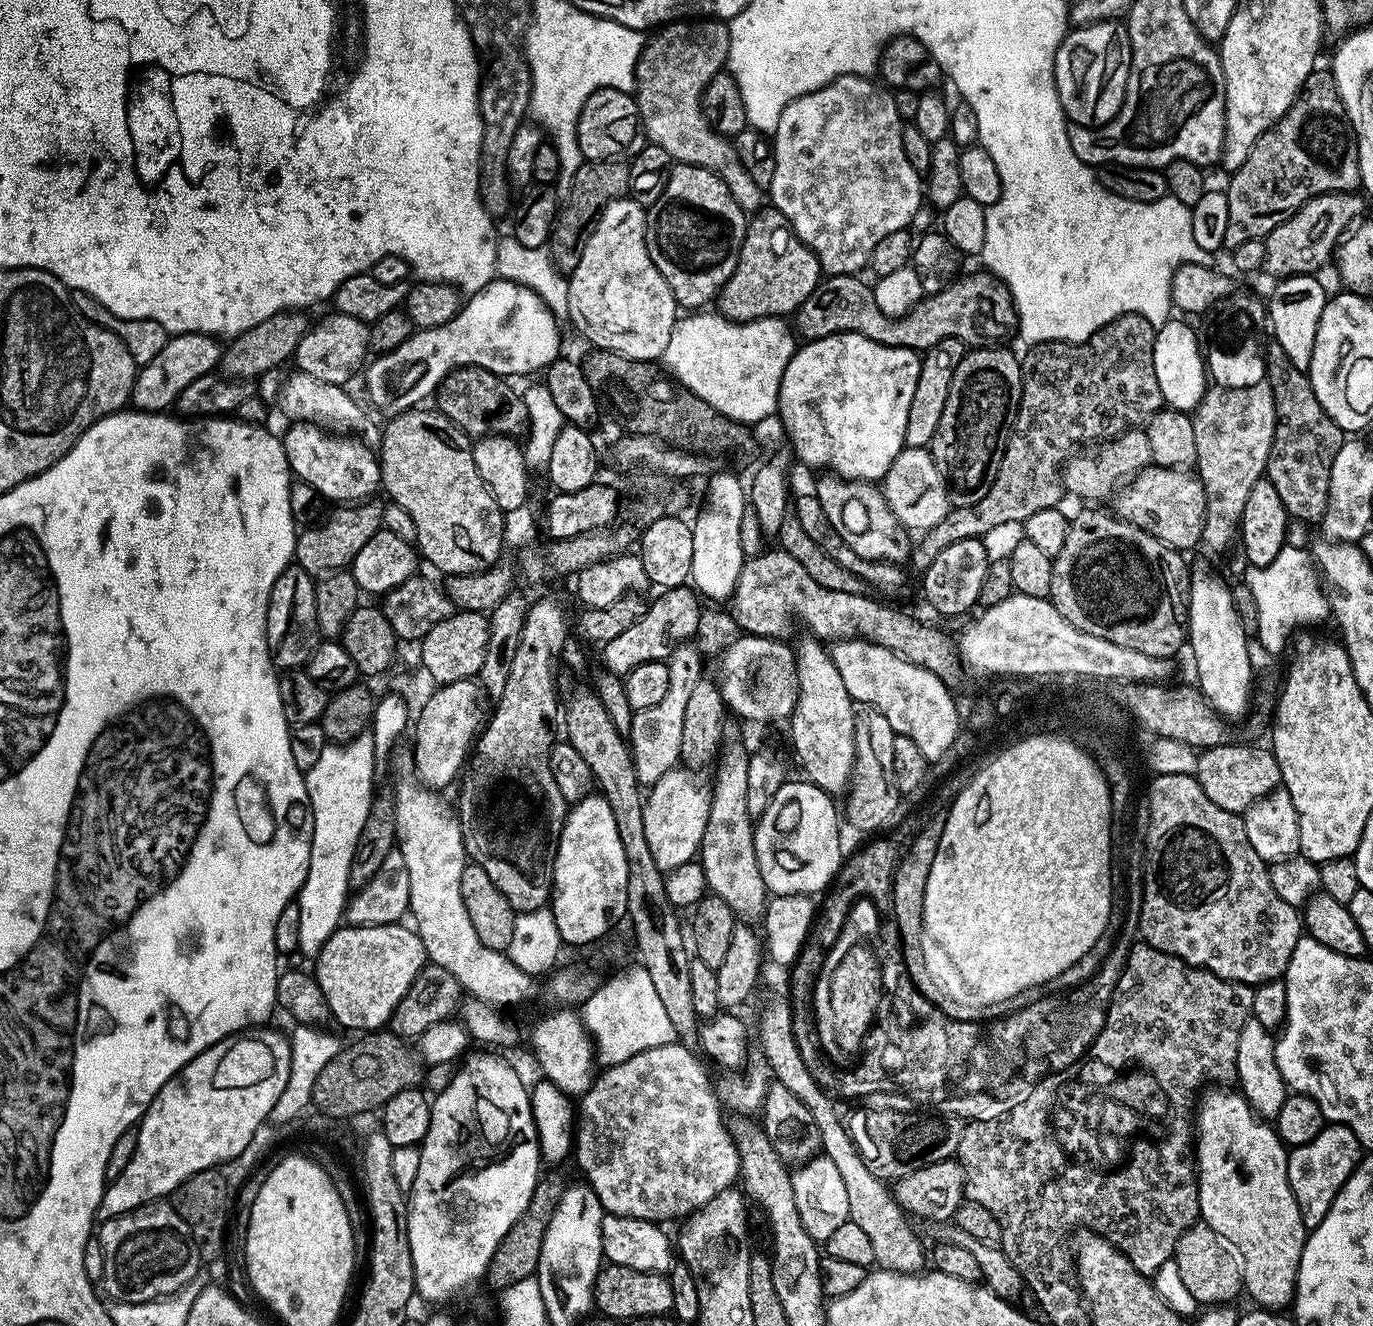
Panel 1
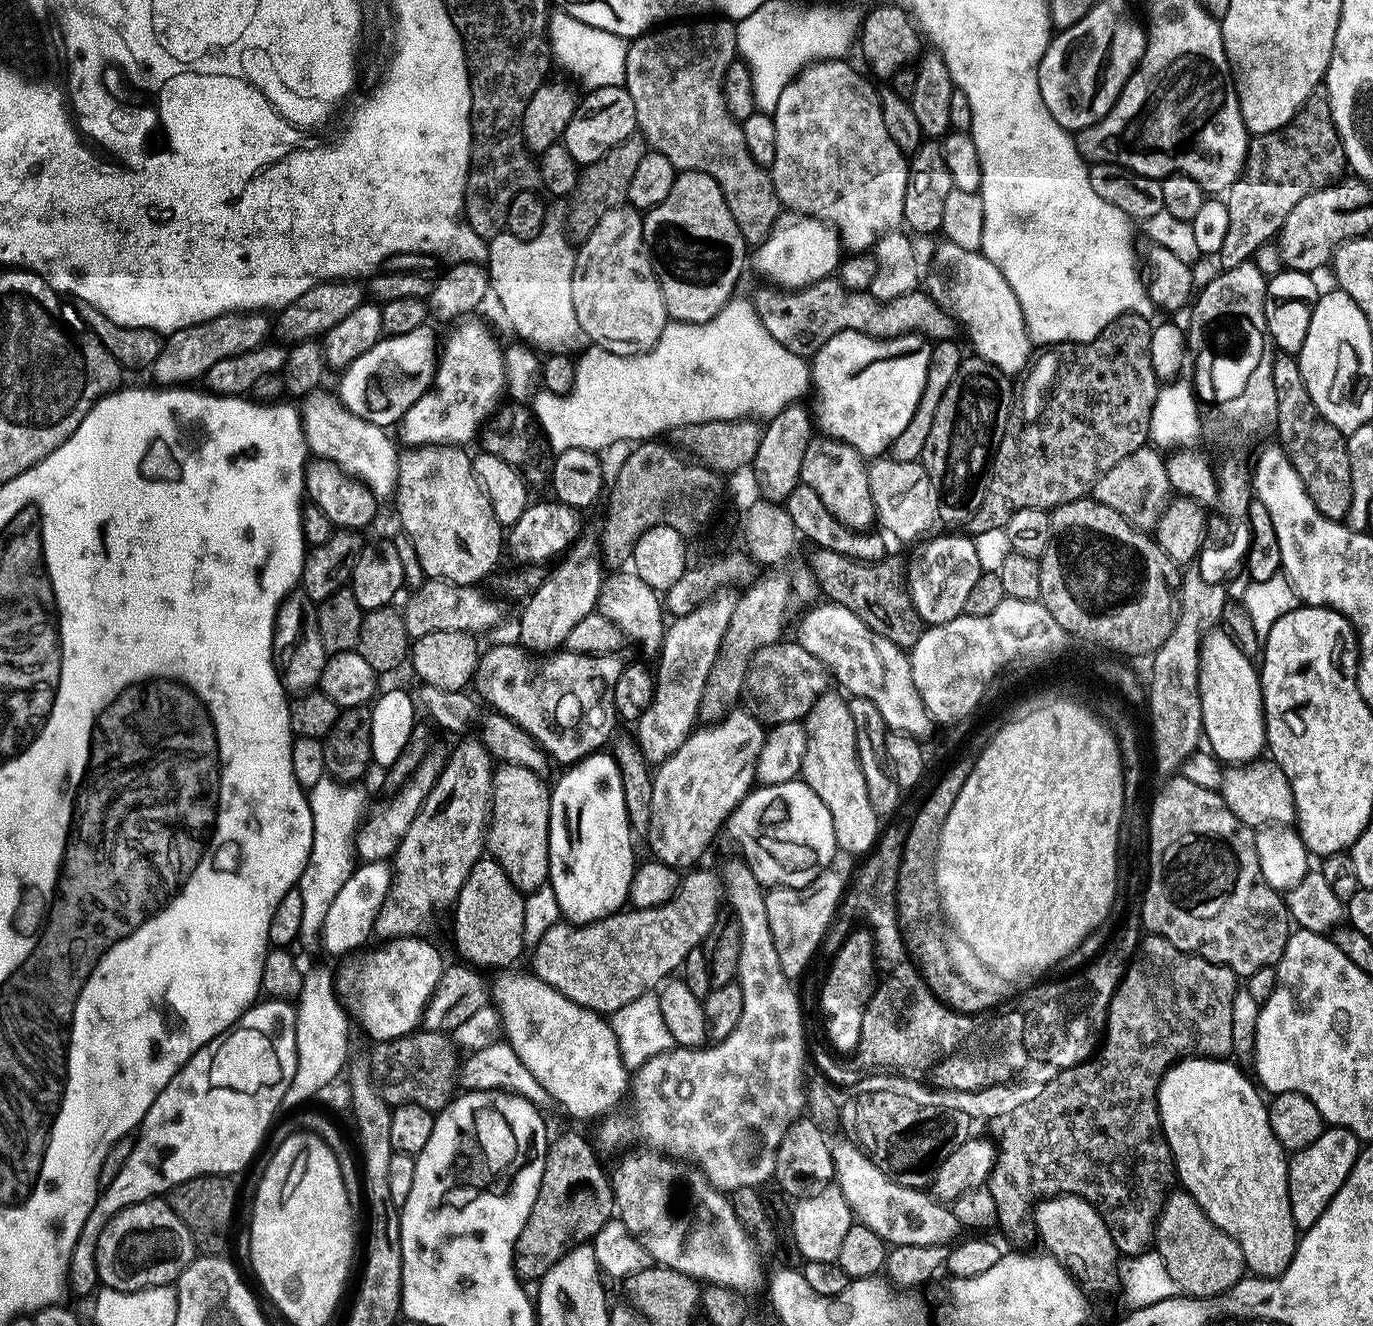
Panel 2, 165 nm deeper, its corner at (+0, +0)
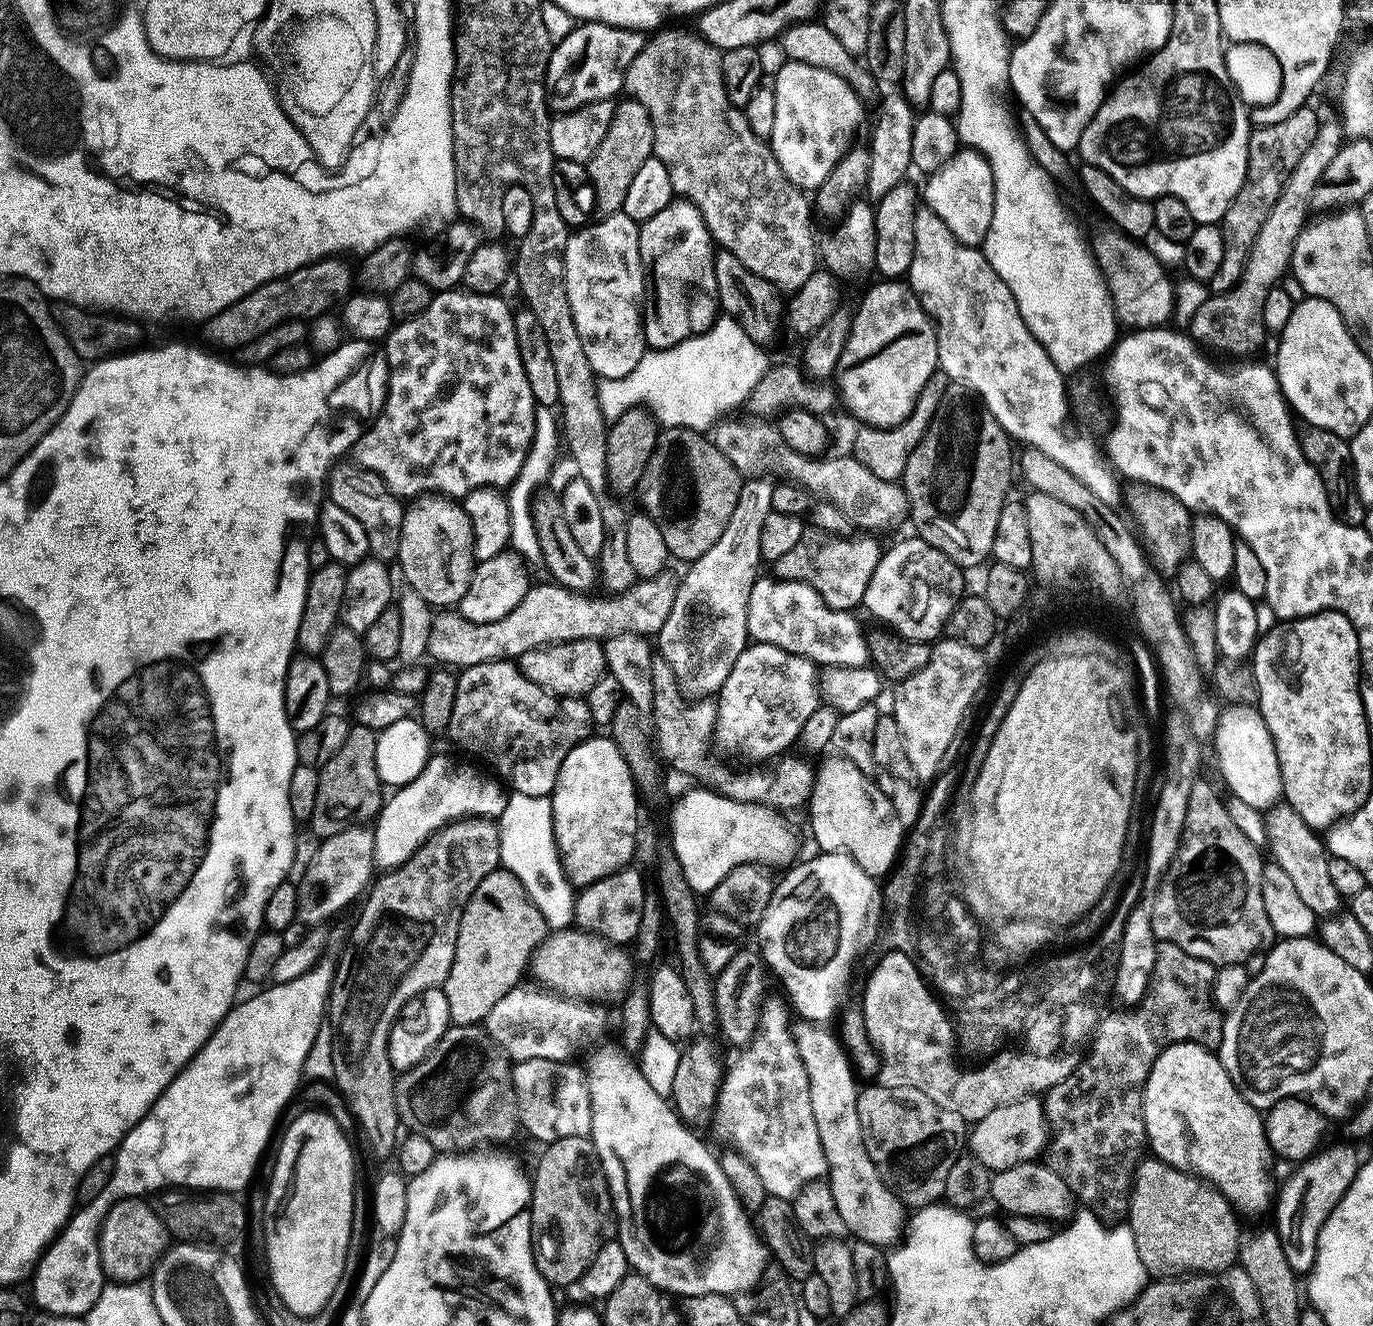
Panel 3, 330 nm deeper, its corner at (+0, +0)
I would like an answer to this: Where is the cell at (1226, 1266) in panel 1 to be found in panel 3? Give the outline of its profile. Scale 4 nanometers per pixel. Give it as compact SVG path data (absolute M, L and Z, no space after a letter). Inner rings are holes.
M1155 1158L1141 1159L1132 1181L1126 1224L1132 1229L1134 1246L1138 1246L1138 1258L1142 1258L1142 1266L1149 1277L1180 1278L1185 1274L1219 1274L1233 1267L1237 1263L1242 1243L1239 1222L1237 1213L1223 1194L1199 1176Z

